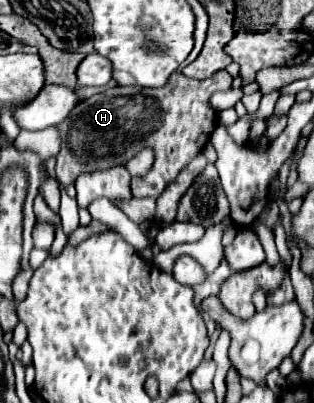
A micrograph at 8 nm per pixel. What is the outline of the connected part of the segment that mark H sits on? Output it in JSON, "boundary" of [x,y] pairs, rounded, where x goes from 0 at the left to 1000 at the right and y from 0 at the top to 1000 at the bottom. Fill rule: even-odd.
{"boundary":[[[704,171],[666,196],[602,196],[576,176],[557,176],[538,191],[538,206],[506,221],[468,221],[468,216],[360,216],[328,231],[309,231],[232,266],[232,275],[182,310],[194,330],[194,375],[182,385],[175,429],[182,449],[213,464],[239,449],[252,429],[271,419],[354,419],[366,409],[398,409],[430,380],[475,365],[494,375],[494,404],[481,424],[455,439],[430,439],[424,449],[424,484],[430,489],[487,489],[500,494],[513,474],[570,434],[570,424],[640,380],[640,370],[672,345],[672,330],[691,315],[691,275],[672,266],[666,246],[691,226],[729,226],[742,206],[742,191]]]}

